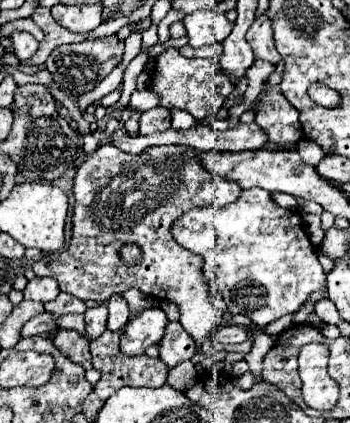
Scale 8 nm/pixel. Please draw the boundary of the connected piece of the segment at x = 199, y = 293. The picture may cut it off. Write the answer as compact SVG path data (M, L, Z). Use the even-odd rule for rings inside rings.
M111 144L97 148L73 178L73 236L67 250L49 254L33 262L31 268L37 276L55 278L61 292L83 302L107 302L113 294L129 288L137 288L159 300L171 300L179 306L183 330L213 358L217 350L209 336L221 326L221 314L209 302L207 282L201 272L203 260L175 244L171 224L191 208L235 202L241 188L229 180L215 180L199 164L197 154L193 148L183 146L151 146L139 156L121 152ZM125 244L137 244L141 248L141 260L137 264L125 264L121 260L119 252Z

